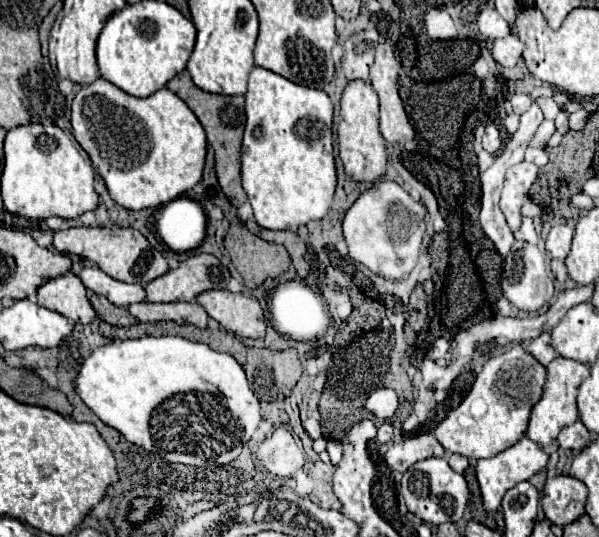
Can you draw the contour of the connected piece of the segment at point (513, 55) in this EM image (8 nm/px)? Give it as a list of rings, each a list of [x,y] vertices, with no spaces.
[[[506,36],[500,40],[494,40],[494,48],[492,48],[492,56],[498,64],[502,64],[504,68],[512,68],[516,66],[516,62],[522,58],[524,52],[524,44],[520,42],[520,38],[516,36]]]

